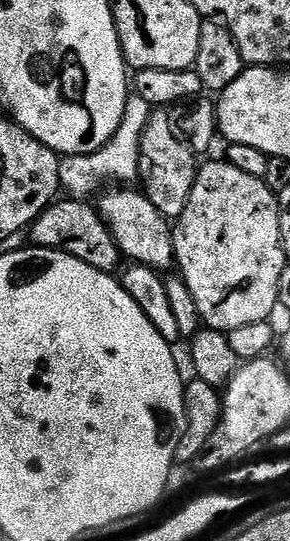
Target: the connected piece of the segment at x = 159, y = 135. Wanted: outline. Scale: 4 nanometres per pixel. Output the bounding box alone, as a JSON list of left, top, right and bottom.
[140,112,199,219]

